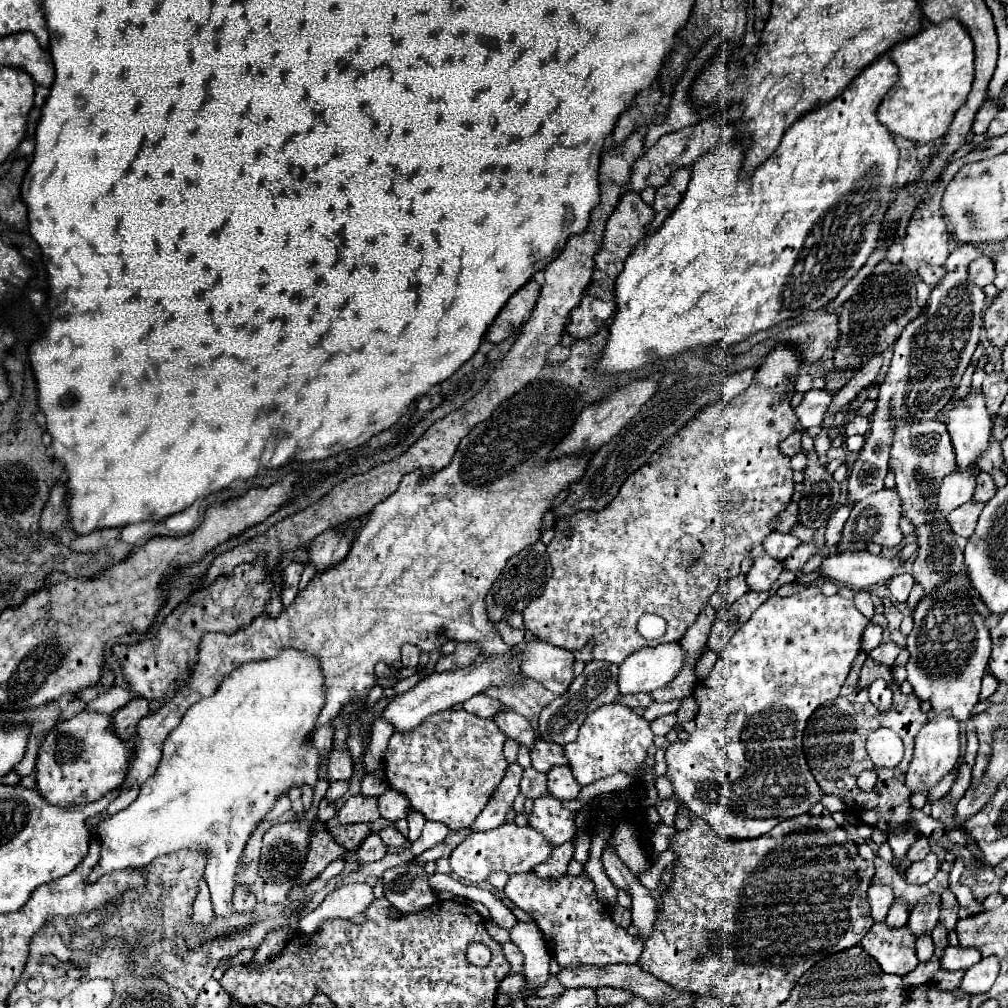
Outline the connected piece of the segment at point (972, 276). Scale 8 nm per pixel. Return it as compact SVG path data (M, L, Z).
M983 255L979 259L975 259L969 265L968 281L975 283L977 287L985 287L989 283L993 283L995 279L995 263L991 257Z

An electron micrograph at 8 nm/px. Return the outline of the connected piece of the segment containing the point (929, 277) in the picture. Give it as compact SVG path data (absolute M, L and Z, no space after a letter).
M923 265L923 269L919 269L919 277L921 277L925 283L929 283L929 285L937 285L943 275L945 275L945 269L941 269L941 267Z

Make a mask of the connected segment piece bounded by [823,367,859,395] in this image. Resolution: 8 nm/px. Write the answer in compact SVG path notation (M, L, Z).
M855 367L855 369L833 369L833 371L829 371L827 375L825 375L825 387L823 389L827 389L829 393L837 393L841 387L845 387L847 383L849 383L849 379L855 375L855 371L857 371L859 367Z

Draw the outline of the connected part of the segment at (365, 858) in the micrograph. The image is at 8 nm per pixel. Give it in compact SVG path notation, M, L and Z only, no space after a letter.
M371 833L355 853L357 853L359 865L365 865L365 863L371 863L371 861L383 859L385 853L387 853L387 847L385 847L385 843L381 841L381 837L377 833Z

